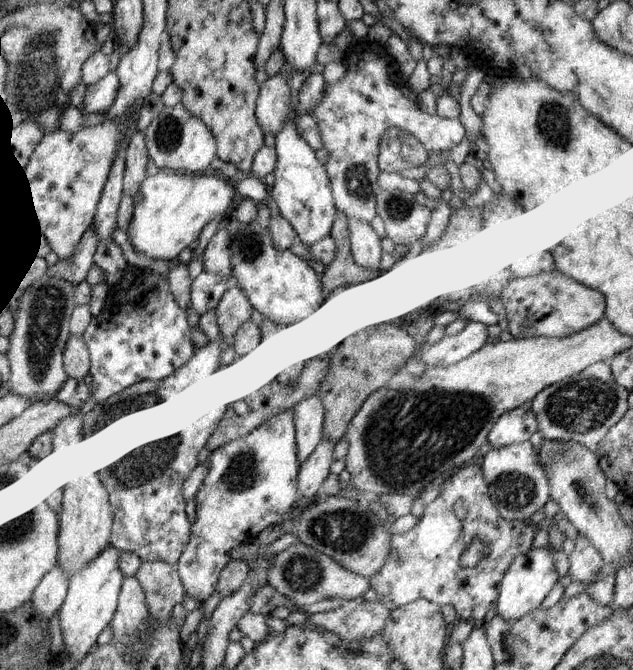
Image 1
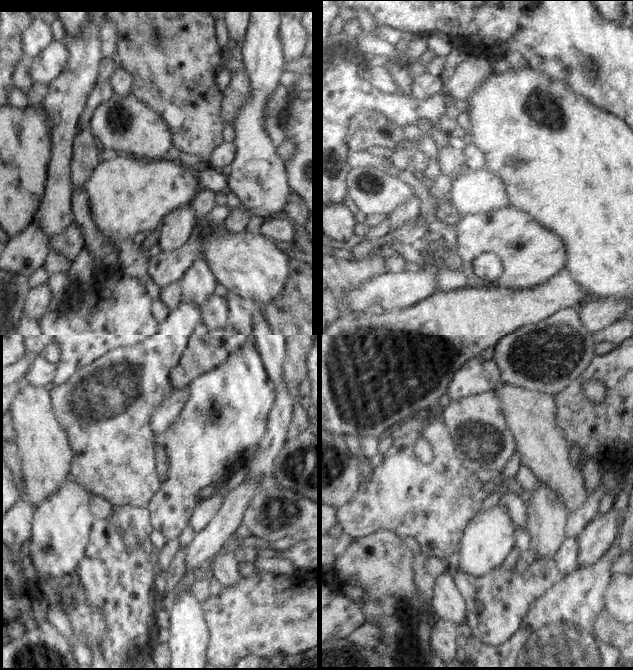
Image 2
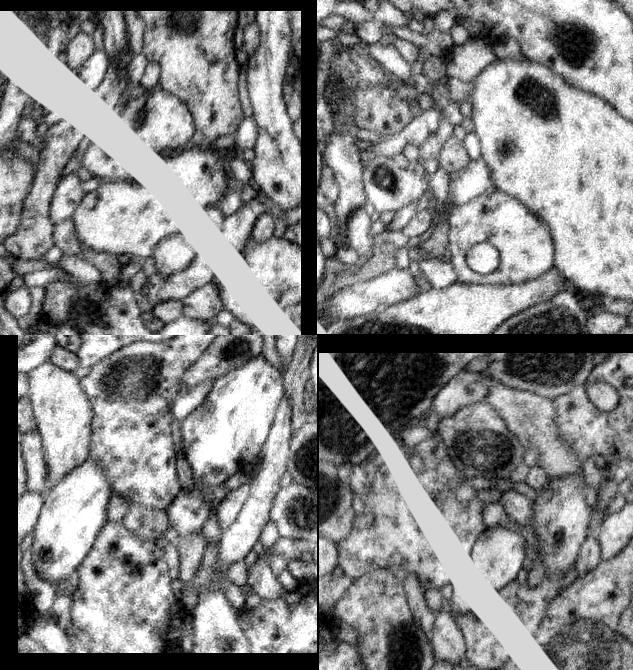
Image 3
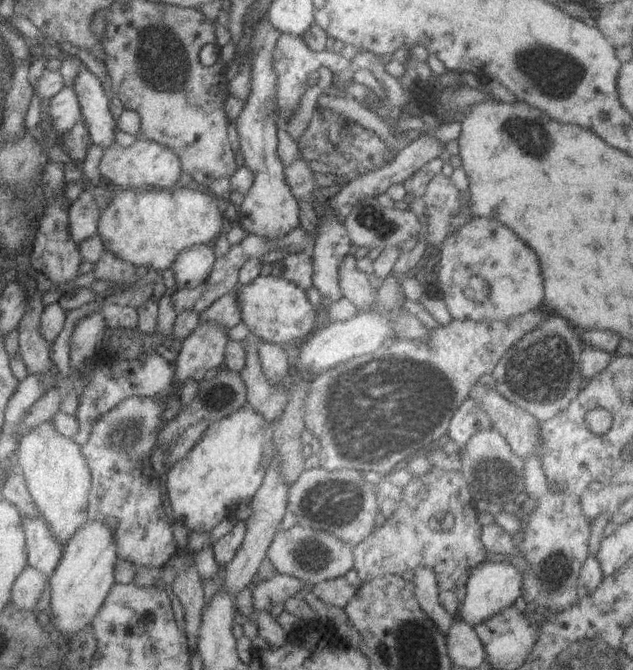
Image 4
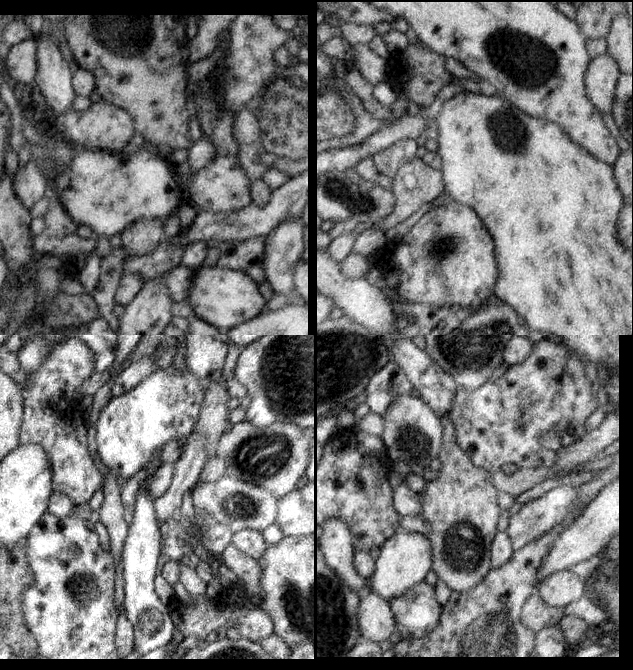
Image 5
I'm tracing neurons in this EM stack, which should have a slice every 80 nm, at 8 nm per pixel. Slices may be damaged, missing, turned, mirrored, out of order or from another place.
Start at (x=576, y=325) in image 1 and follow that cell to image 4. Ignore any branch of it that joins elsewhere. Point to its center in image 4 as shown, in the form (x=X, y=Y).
(x=483, y=248)

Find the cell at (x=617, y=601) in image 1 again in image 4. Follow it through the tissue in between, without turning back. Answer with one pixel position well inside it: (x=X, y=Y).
(x=615, y=552)

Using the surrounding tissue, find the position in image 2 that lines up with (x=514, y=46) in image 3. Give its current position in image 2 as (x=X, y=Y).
(x=523, y=65)

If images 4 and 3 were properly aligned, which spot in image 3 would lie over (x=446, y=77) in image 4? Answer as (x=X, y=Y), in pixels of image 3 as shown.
(x=468, y=39)

